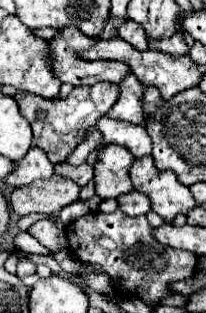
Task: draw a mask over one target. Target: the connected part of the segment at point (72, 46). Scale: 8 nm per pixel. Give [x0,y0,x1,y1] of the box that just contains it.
[49,28,131,86]

